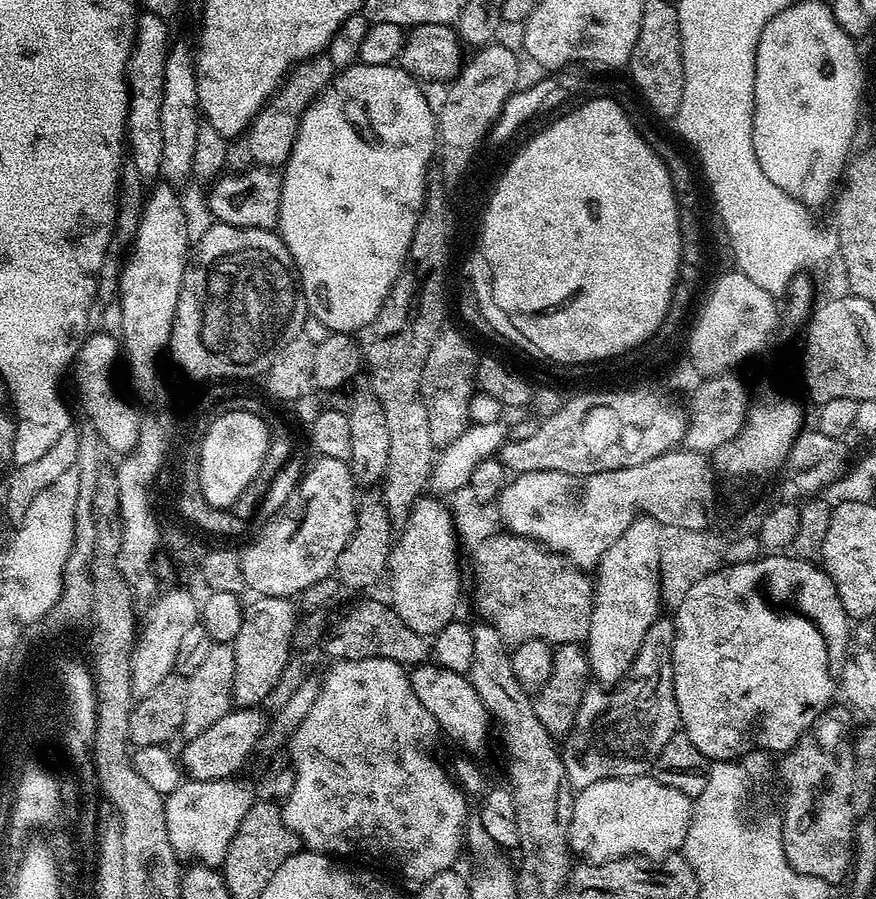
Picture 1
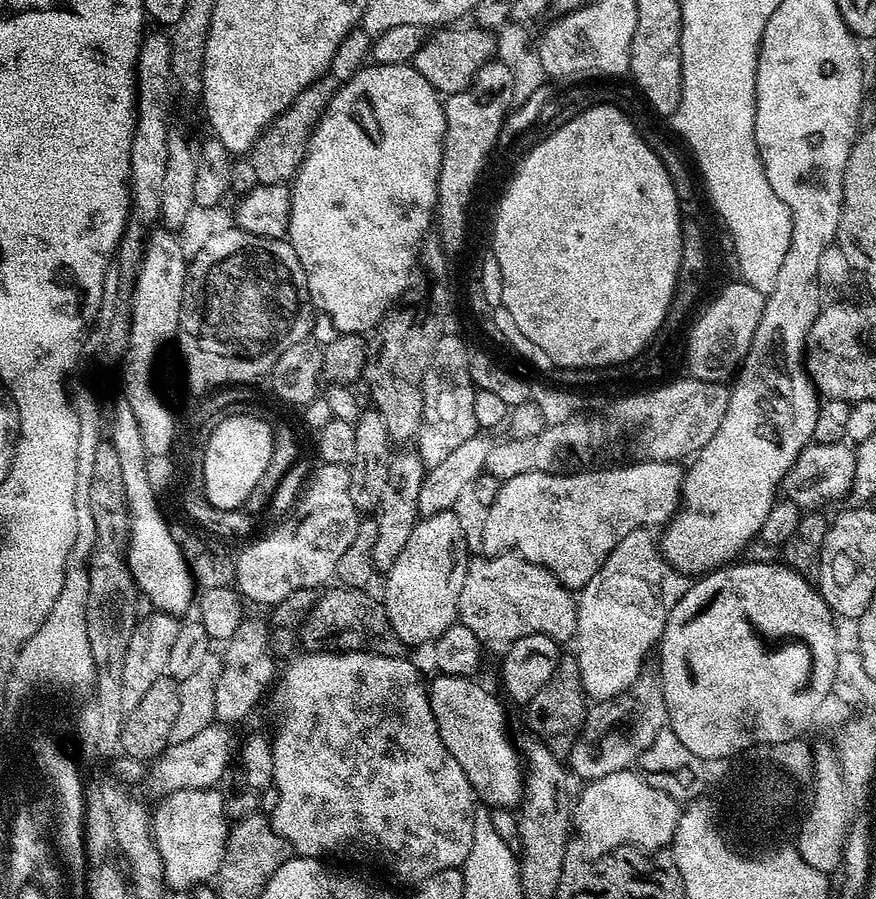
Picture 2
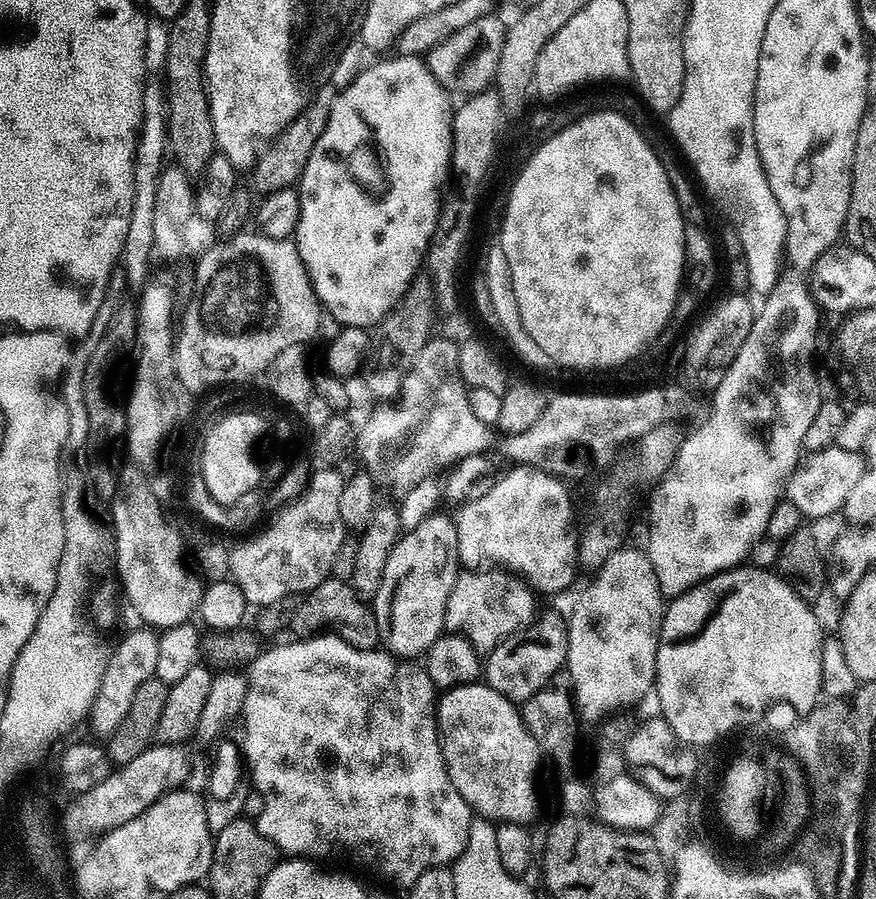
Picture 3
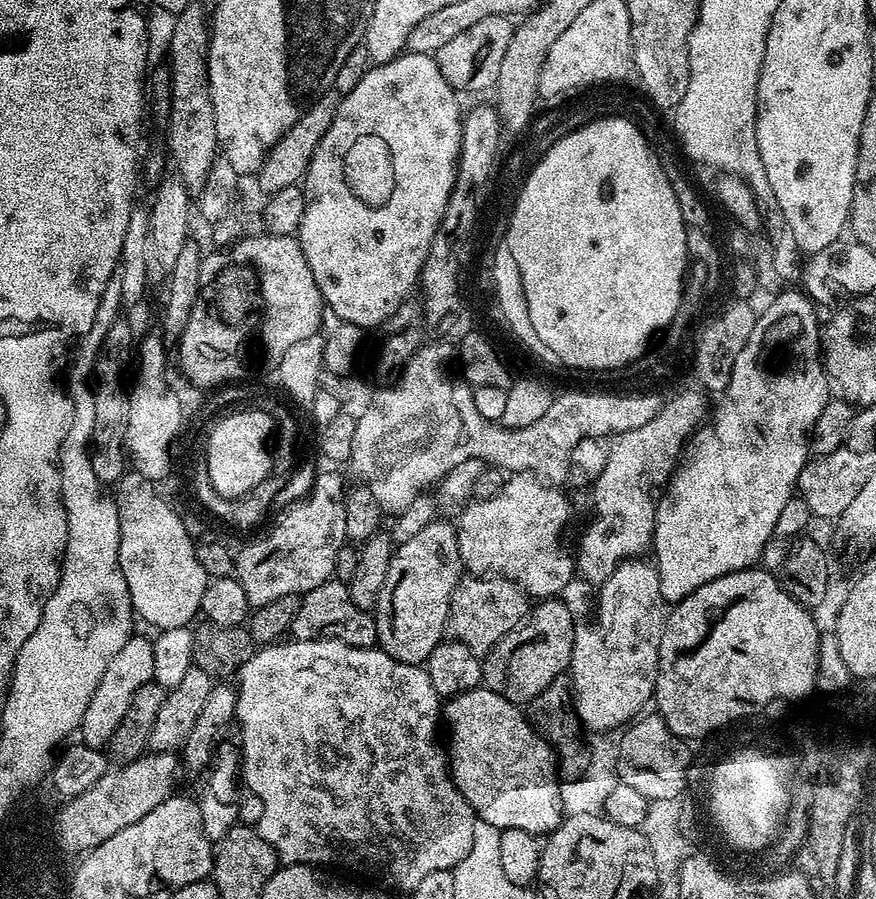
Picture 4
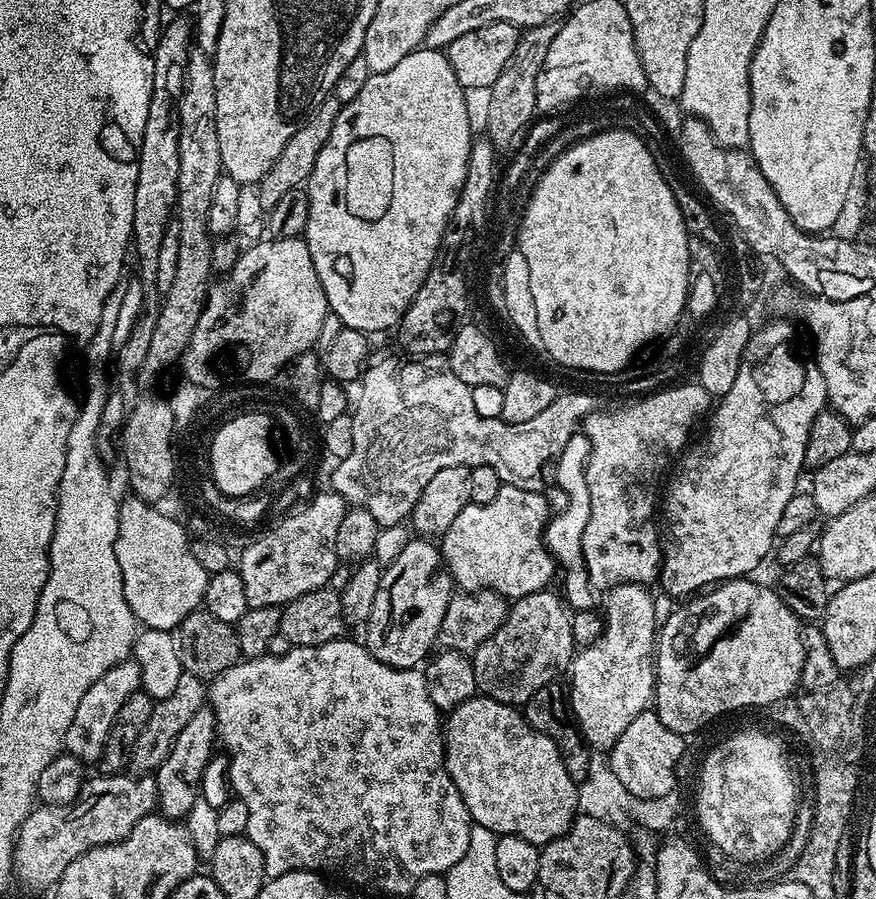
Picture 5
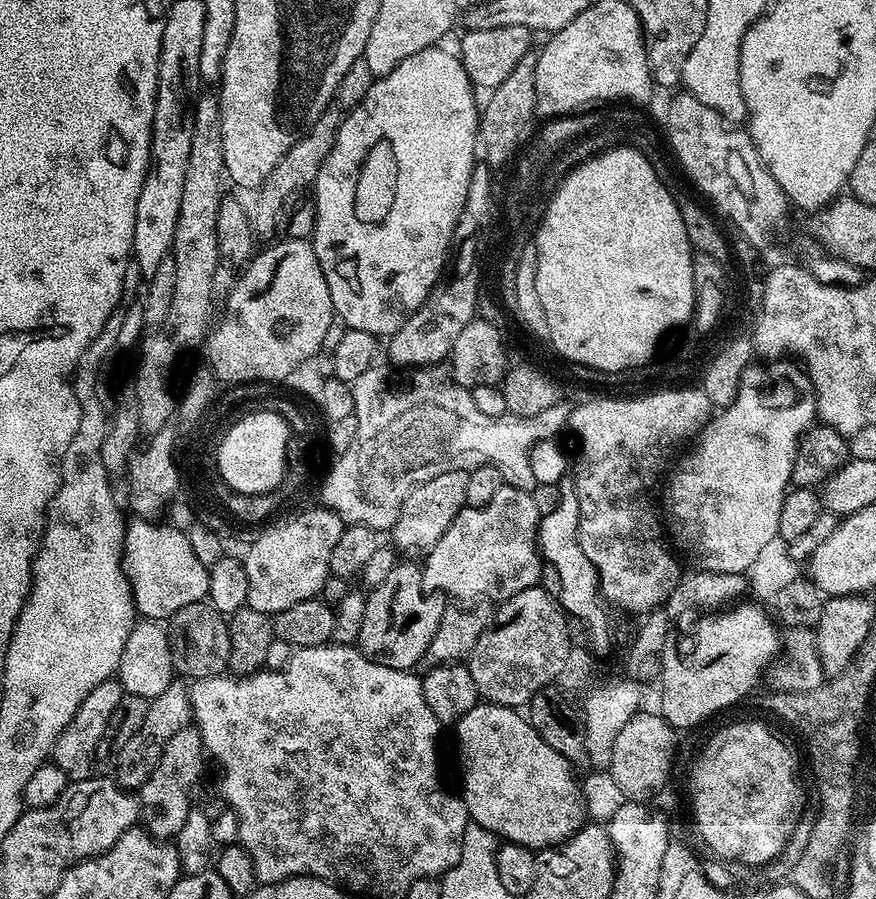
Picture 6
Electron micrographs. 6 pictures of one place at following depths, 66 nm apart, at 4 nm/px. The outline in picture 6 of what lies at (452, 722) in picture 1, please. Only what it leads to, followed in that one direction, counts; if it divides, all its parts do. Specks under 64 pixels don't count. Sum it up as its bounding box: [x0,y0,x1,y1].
[454,702,589,850]

